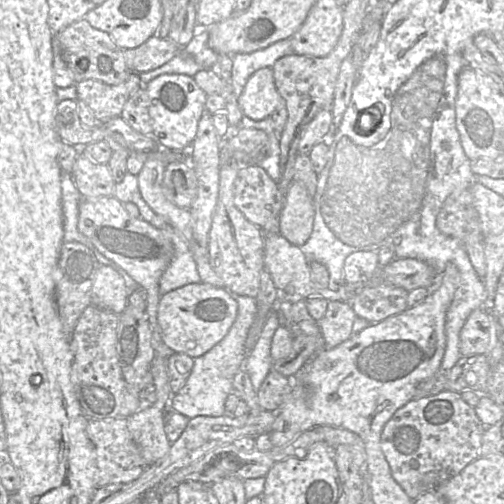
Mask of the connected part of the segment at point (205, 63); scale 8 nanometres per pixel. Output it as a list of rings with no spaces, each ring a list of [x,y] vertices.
[[[205,30],[204,32],[200,33],[199,35],[194,35],[192,40],[181,49],[180,54],[176,55],[166,64],[148,71],[144,73],[140,73],[141,81],[146,84],[153,78],[162,75],[162,74],[179,74],[179,75],[187,75],[190,77],[194,77],[195,74],[202,70],[212,69],[218,60],[219,54],[217,54],[214,50],[212,50],[208,46],[208,38],[209,38],[209,30]]]

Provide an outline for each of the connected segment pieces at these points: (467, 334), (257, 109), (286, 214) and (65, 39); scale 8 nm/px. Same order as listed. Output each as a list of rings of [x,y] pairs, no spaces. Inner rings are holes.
[[[484,308],[474,310],[467,318],[461,332],[461,356],[490,353],[499,342],[500,328],[492,313]]]
[[[272,67],[262,68],[249,78],[237,103],[243,114],[253,120],[265,119],[285,107],[275,86]]]
[[[293,182],[278,215],[278,234],[301,247],[310,237],[315,218],[313,197],[302,182]]]
[[[82,19],[55,34],[61,49],[61,57],[72,73],[76,82],[94,79],[107,85],[118,85],[124,82],[130,70],[124,60],[124,50],[121,49],[110,35],[98,30]]]

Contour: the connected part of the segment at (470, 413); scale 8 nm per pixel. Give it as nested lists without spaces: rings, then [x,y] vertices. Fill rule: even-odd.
[[[445,389],[432,396],[413,398],[399,408],[383,427],[380,442],[393,479],[410,499],[415,500],[423,493],[435,490],[478,458],[484,432],[485,426],[474,407],[467,404],[460,393]]]

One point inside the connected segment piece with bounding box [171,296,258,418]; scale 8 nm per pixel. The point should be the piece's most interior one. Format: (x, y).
(210, 382)

